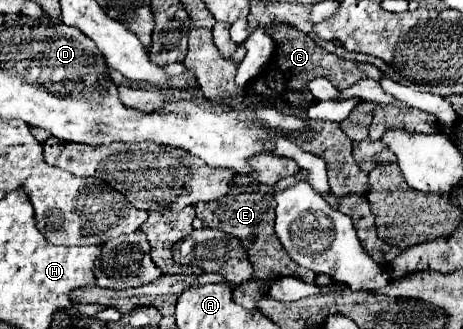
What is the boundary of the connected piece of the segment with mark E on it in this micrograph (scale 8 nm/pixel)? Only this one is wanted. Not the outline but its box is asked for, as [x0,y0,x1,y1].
[195,193,301,309]

